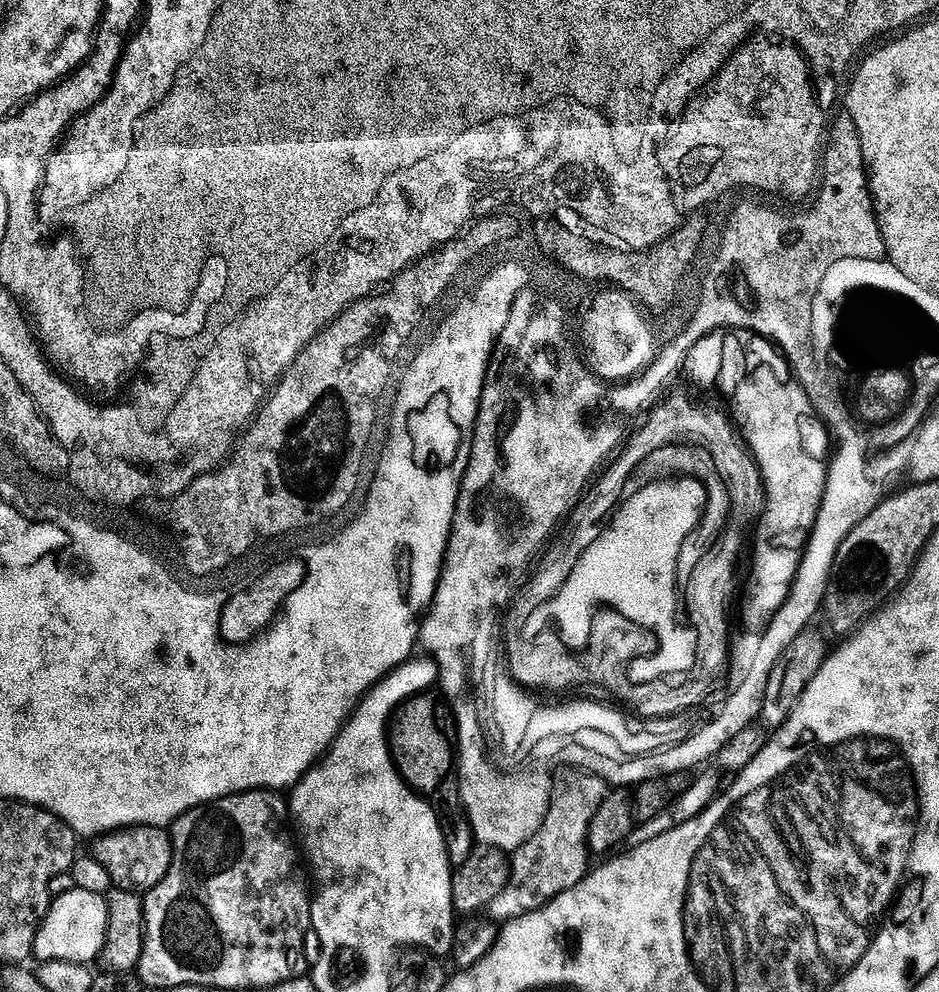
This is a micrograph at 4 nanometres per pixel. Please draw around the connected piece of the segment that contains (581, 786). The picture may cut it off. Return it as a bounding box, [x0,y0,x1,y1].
[532,766,610,893]

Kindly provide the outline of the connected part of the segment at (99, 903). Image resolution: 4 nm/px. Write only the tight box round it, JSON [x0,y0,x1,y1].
[32,888,108,964]

